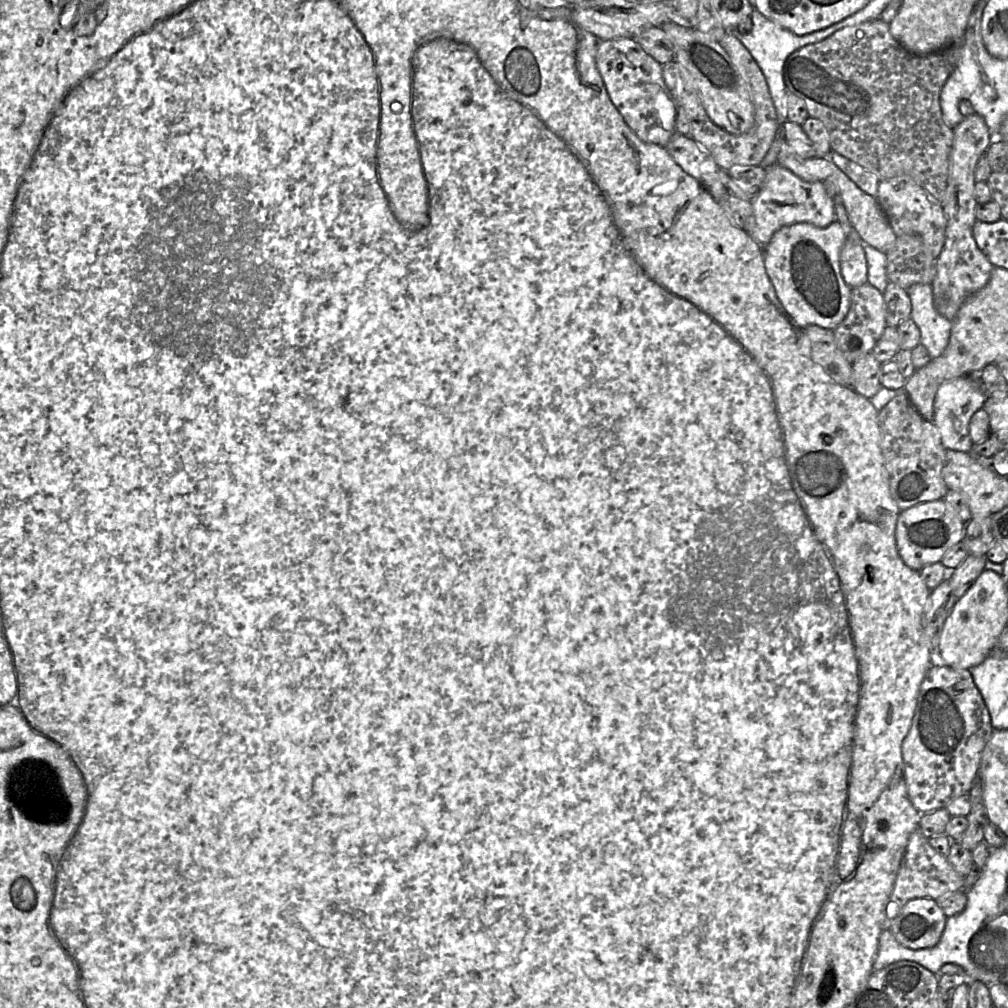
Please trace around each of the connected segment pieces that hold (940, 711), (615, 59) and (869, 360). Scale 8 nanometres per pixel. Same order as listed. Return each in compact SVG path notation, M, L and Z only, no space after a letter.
M933 663L920 685L912 724L902 743L908 796L920 813L945 808L955 798L970 792L979 778L981 757L993 731L988 708L970 670Z
M633 38L600 40L596 63L610 100L628 127L643 142L665 147L676 132L677 105L667 89L662 65Z
M871 352L858 358L852 363L850 386L860 395L872 398L882 387L881 365Z

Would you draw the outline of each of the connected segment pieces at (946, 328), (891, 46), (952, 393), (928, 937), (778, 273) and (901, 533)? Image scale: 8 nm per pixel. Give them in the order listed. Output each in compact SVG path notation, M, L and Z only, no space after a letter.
M915 284L906 291L912 305L910 317L921 333L920 344L927 349L931 359L935 359L942 355L948 346L952 321L935 309L930 284Z
M877 18L845 27L821 42L793 52L784 63L784 83L788 93L805 102L808 115L824 124L832 152L862 166L879 181L908 175L942 204L948 184L953 131L943 121L940 92L957 67L963 42L956 41L926 55L915 55L894 39L889 23Z
M964 375L943 382L934 399L933 423L938 428L942 444L946 449L970 452L973 446L969 433L969 422L975 412L982 409L988 394L978 375Z
M914 898L905 904L890 930L905 947L930 948L939 942L946 920L947 917L935 899Z
M837 220L827 227L796 223L781 227L774 233L770 242L763 246L764 266L776 295L801 329L817 325L834 330L848 314L852 289L845 283L840 267L840 252L847 239L847 232Z
M943 499L902 510L895 531L898 553L908 567L920 571L929 564L940 562L949 548L963 541L966 524Z

